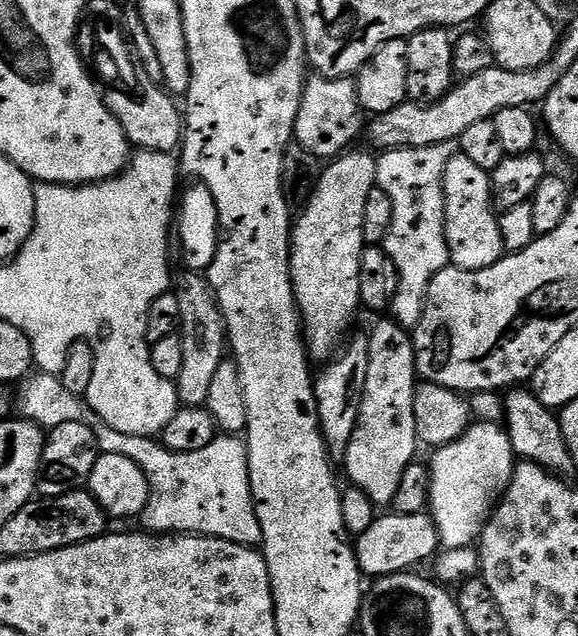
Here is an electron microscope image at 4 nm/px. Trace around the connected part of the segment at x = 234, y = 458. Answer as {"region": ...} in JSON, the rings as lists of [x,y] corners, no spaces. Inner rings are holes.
{"region":[[[41,371],[31,374],[18,390],[16,409],[23,418],[48,431],[58,425],[78,421],[91,428],[101,452],[121,454],[141,467],[149,479],[149,503],[142,514],[142,521],[149,532],[209,535],[247,547],[261,546],[262,525],[252,500],[248,444],[243,438],[218,437],[206,445],[206,449],[198,449],[194,453],[174,453],[155,438],[110,429],[96,411],[62,385],[59,376]]]}

